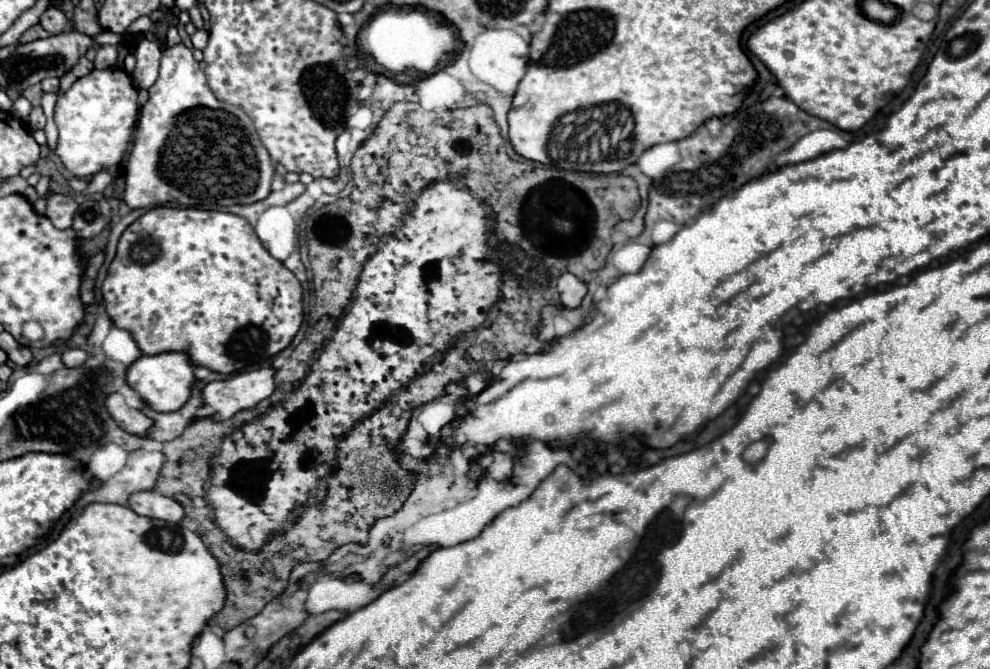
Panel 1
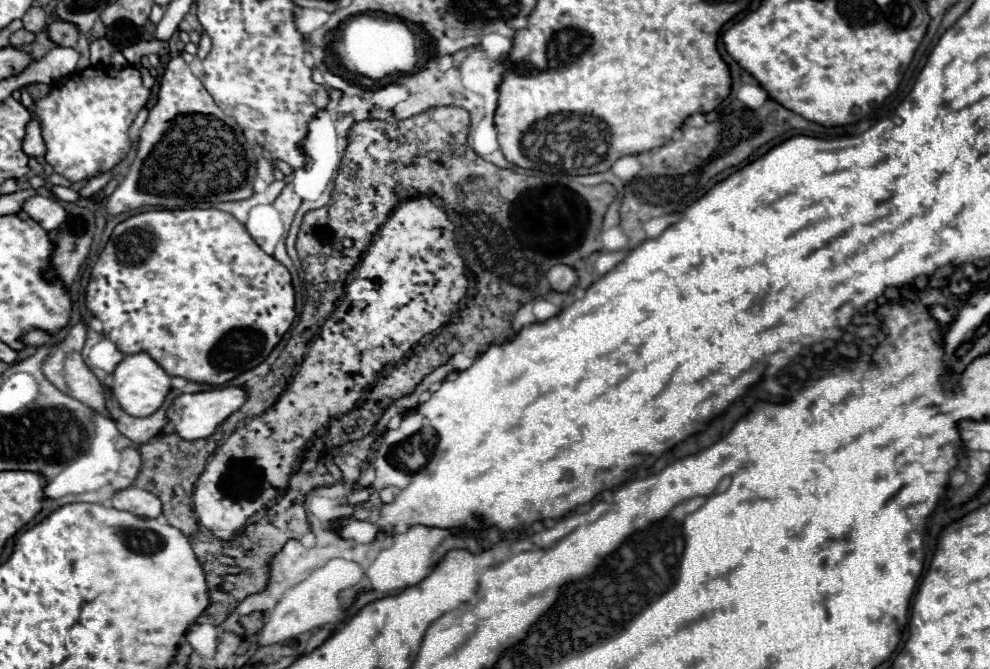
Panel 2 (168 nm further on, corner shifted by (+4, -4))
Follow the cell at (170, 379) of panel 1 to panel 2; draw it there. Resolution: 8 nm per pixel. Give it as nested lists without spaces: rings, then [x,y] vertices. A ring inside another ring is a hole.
[[[146,352],[124,356],[124,360],[112,372],[112,394],[120,402],[122,410],[128,412],[130,416],[154,414],[162,406],[168,390],[170,390],[170,376]]]

